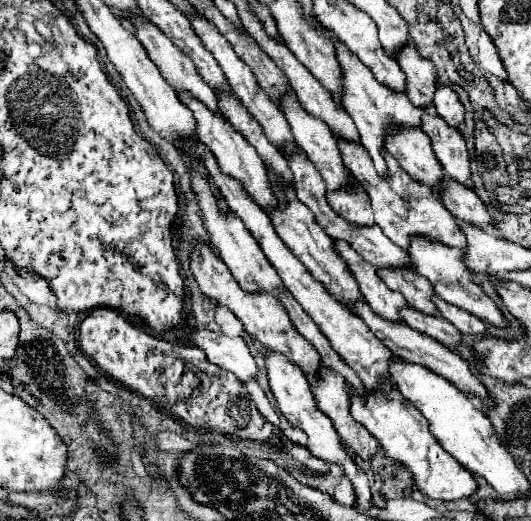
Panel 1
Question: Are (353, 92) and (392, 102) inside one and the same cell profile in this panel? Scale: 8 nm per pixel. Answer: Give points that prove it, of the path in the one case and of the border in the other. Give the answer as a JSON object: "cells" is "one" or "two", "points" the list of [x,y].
{"cells":"one","points":[[356,91],[362,99],[376,112]]}

